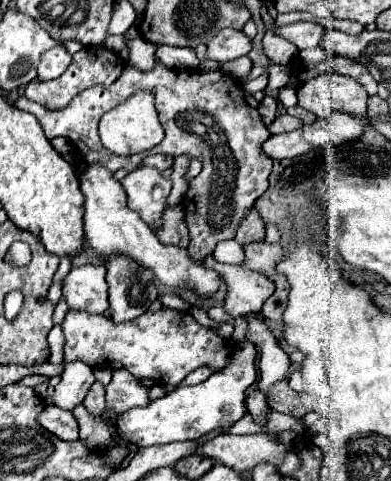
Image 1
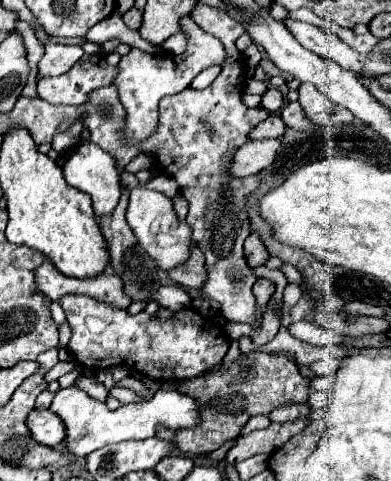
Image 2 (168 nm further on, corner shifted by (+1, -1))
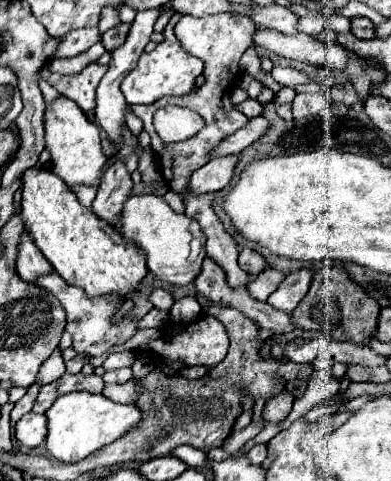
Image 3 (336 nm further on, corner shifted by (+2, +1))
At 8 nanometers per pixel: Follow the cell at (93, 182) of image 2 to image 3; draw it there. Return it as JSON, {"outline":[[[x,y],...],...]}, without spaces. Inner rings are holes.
{"outline":[[[59,96],[45,110],[45,144],[51,150],[51,164],[53,172],[61,176],[69,186],[85,184],[91,188],[101,186],[101,178],[105,174],[107,156],[101,146],[99,128],[87,120],[83,110],[69,98]]]}

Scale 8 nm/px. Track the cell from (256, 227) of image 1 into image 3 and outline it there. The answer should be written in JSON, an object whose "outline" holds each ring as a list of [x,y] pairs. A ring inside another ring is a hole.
{"outline":[[[243,248],[241,254],[239,254],[239,266],[241,266],[247,274],[257,276],[263,268],[267,268],[267,262],[265,262],[265,258],[263,258],[257,250]]]}

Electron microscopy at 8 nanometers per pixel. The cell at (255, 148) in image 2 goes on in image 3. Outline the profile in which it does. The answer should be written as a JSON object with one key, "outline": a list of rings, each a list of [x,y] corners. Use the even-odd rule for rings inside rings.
{"outline":[[[229,154],[227,158],[213,158],[205,166],[193,172],[189,182],[189,192],[203,194],[203,192],[217,192],[223,190],[235,172],[235,166],[239,162],[239,154]]]}

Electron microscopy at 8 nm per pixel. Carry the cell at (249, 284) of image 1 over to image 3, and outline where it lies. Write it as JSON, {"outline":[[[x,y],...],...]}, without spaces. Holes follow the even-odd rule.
{"outline":[[[265,268],[261,274],[253,276],[251,282],[249,282],[249,294],[255,298],[255,300],[267,300],[271,292],[277,290],[277,286],[283,282],[283,274],[279,270],[273,270],[273,268]]]}

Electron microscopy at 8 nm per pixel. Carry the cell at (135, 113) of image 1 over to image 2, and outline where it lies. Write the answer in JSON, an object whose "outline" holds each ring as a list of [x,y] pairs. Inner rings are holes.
{"outline":[[[184,16],[180,20],[180,30],[188,38],[188,46],[182,54],[146,54],[138,48],[132,48],[122,60],[118,62],[118,76],[114,80],[114,86],[118,88],[118,96],[122,106],[128,112],[128,128],[126,136],[130,142],[146,140],[156,130],[158,120],[158,102],[166,94],[178,94],[184,88],[190,86],[190,82],[208,66],[222,64],[224,62],[224,46],[218,38],[198,28],[190,16]]]}

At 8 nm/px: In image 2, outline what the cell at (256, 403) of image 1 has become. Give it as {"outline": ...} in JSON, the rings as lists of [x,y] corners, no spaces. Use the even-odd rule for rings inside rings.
{"outline":[[[254,416],[254,418],[248,420],[248,424],[244,426],[244,430],[242,430],[240,434],[250,434],[250,432],[262,430],[262,428],[266,428],[266,426],[270,426],[270,418],[268,418],[268,416]]]}

